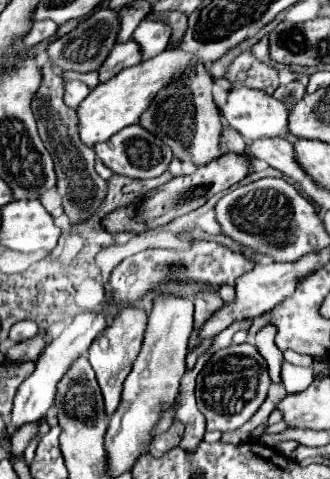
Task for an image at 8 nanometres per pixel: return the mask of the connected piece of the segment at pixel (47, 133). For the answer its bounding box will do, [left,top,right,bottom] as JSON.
[32,64,106,224]

